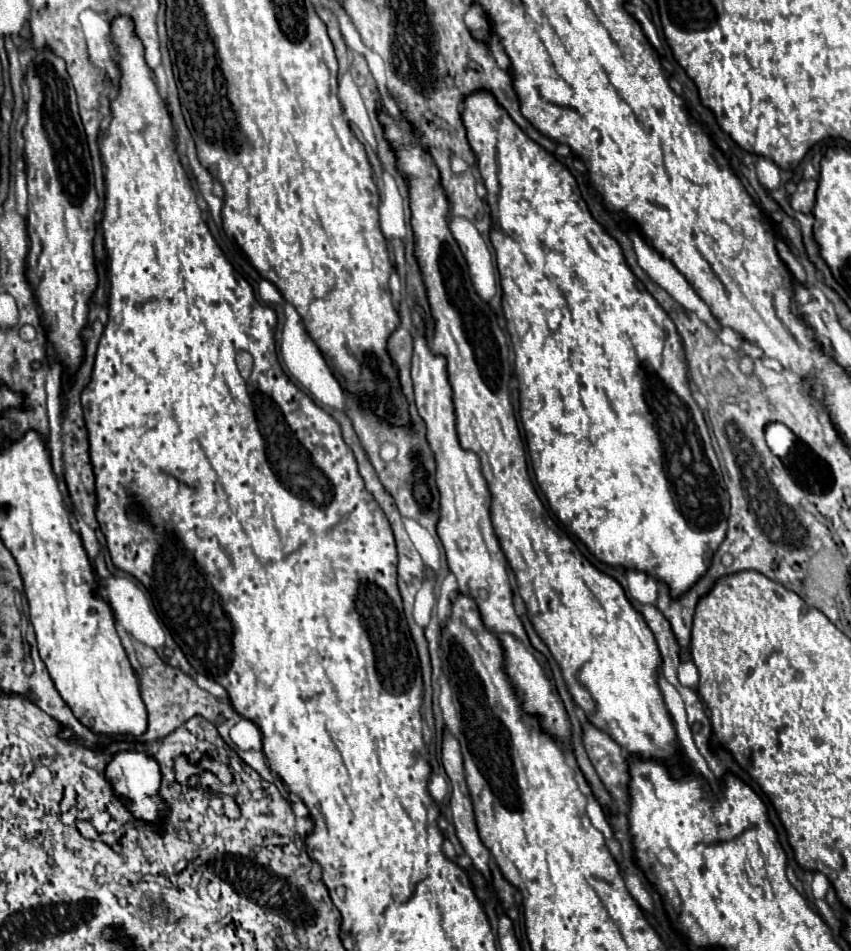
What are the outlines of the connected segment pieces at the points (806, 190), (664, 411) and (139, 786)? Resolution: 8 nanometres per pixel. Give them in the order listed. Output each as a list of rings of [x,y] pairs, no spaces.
[[[804,179],[798,183],[794,195],[790,195],[790,205],[794,211],[800,213],[810,213],[814,207],[814,195],[816,195],[816,187],[818,183],[814,179]]]
[[[478,89],[464,97],[462,101],[462,123],[466,127],[468,143],[478,159],[476,169],[486,187],[486,203],[492,215],[490,227],[490,241],[496,251],[496,263],[500,271],[500,285],[502,285],[502,309],[506,317],[506,329],[512,339],[512,347],[516,353],[514,371],[520,389],[520,417],[526,431],[526,441],[530,449],[530,461],[538,479],[540,489],[544,491],[552,511],[556,517],[604,563],[618,565],[624,569],[640,569],[650,573],[652,577],[666,581],[674,597],[686,593],[700,575],[710,567],[710,559],[722,537],[726,535],[726,521],[730,511],[730,499],[726,493],[726,485],[722,479],[722,471],[716,459],[716,453],[710,443],[708,427],[702,415],[702,409],[694,401],[688,381],[686,381],[686,359],[682,349],[682,339],[676,333],[672,319],[666,311],[658,305],[658,301],[636,283],[634,273],[624,261],[622,249],[614,237],[606,233],[606,229],[592,217],[582,193],[578,189],[576,179],[572,177],[570,169],[556,161],[544,147],[534,143],[508,115],[508,111],[496,101],[496,97],[486,91]]]
[[[142,751],[116,753],[114,759],[110,761],[110,765],[106,767],[106,777],[112,781],[114,791],[120,797],[124,797],[126,809],[130,809],[130,813],[134,813],[134,817],[138,817],[142,821],[158,821],[166,813],[166,805],[158,797],[160,769],[152,757],[146,757],[146,753],[142,753]]]

